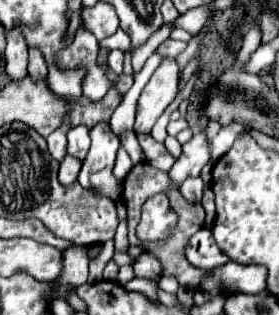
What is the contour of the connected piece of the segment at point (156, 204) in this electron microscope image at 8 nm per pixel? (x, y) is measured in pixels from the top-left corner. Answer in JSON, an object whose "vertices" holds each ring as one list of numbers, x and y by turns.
{"vertices":[[159,193,143,205,137,237,141,241,163,241,173,233,173,225,177,225,177,213,171,209,167,195]]}

